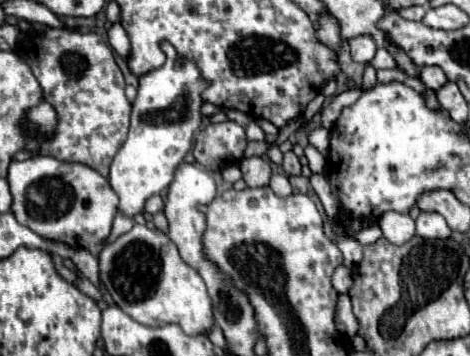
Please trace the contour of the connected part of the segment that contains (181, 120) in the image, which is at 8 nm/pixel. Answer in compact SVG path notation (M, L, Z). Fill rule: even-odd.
M163 41L161 49L167 55L167 61L163 67L139 77L139 93L133 101L129 137L117 151L109 171L109 185L119 197L119 211L129 219L143 213L149 197L159 195L169 187L175 167L193 147L193 135L201 125L203 101L199 93L207 83L201 79L193 61L185 61L181 69L175 69L177 53L171 43Z

